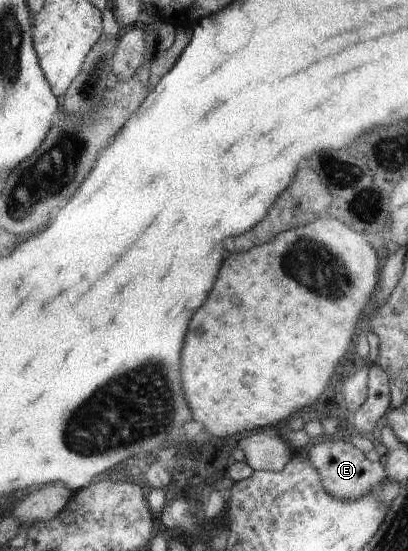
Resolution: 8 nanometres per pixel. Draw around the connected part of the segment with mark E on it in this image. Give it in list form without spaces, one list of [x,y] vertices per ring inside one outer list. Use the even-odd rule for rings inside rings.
[[[334,437],[331,440],[321,441],[303,452],[307,458],[310,458],[314,468],[322,474],[326,490],[330,490],[330,494],[334,494],[336,498],[364,498],[376,486],[389,480],[384,463],[372,462],[362,450],[351,444],[348,437]]]

